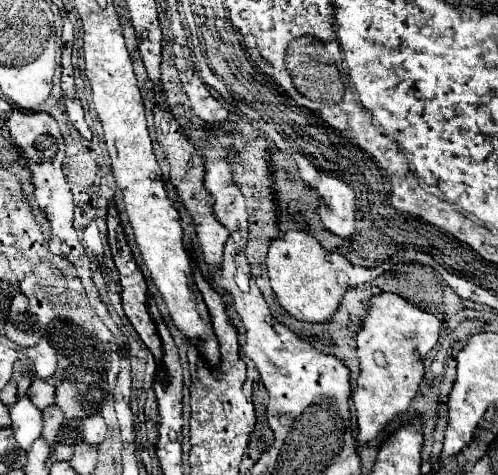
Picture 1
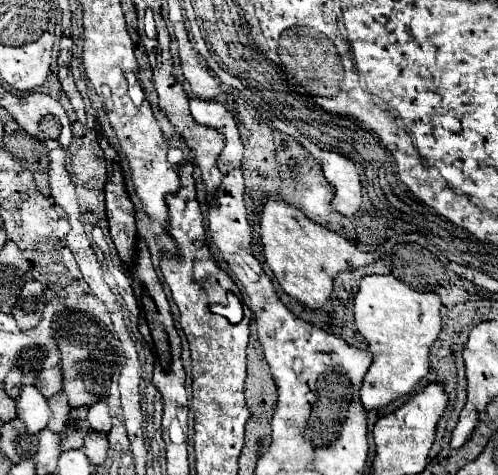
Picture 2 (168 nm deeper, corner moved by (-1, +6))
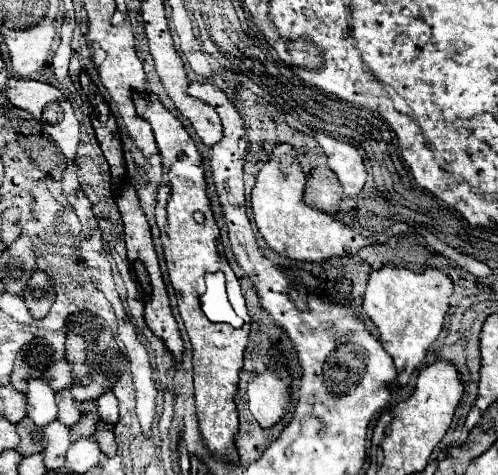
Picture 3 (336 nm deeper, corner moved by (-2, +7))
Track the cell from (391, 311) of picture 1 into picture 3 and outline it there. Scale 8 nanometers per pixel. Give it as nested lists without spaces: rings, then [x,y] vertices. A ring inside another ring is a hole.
[[[382,267],[370,273],[364,293],[362,309],[378,329],[378,339],[384,351],[394,359],[398,377],[396,387],[404,387],[412,373],[422,367],[428,347],[436,341],[444,313],[448,309],[448,297],[452,295],[452,281],[438,269],[426,269],[424,273],[412,273],[398,267]]]

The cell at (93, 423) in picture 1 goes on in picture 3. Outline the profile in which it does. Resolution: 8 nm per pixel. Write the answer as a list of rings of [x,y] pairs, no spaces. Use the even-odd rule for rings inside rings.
[[[112,391],[104,393],[100,399],[98,399],[98,415],[102,421],[114,425],[118,421],[118,401],[114,397]]]

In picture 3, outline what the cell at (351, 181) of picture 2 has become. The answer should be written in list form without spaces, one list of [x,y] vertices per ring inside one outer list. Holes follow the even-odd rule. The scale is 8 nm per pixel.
[[[316,133],[316,141],[324,149],[328,165],[332,165],[332,171],[340,179],[344,193],[348,197],[358,197],[366,181],[366,167],[360,145],[348,145],[348,141],[332,141],[332,137],[324,137],[324,133]]]

